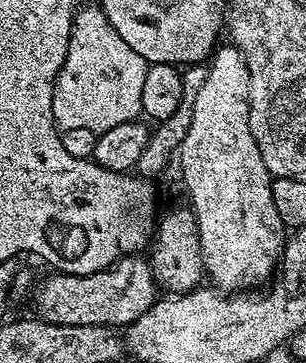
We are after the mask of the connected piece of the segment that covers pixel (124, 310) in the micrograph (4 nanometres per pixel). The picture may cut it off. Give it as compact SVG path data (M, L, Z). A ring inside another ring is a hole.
M127 255L114 266L87 275L50 276L33 292L37 318L56 325L92 325L125 329L156 302L160 288L154 281L149 262L138 255Z

